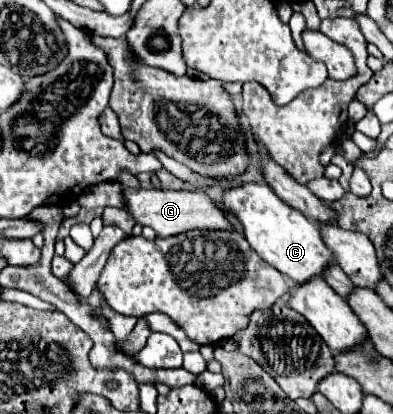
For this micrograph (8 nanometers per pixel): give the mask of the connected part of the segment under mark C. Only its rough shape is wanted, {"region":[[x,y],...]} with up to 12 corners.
{"region":[[268,184],[224,188],[252,250],[294,282],[336,262]]}

